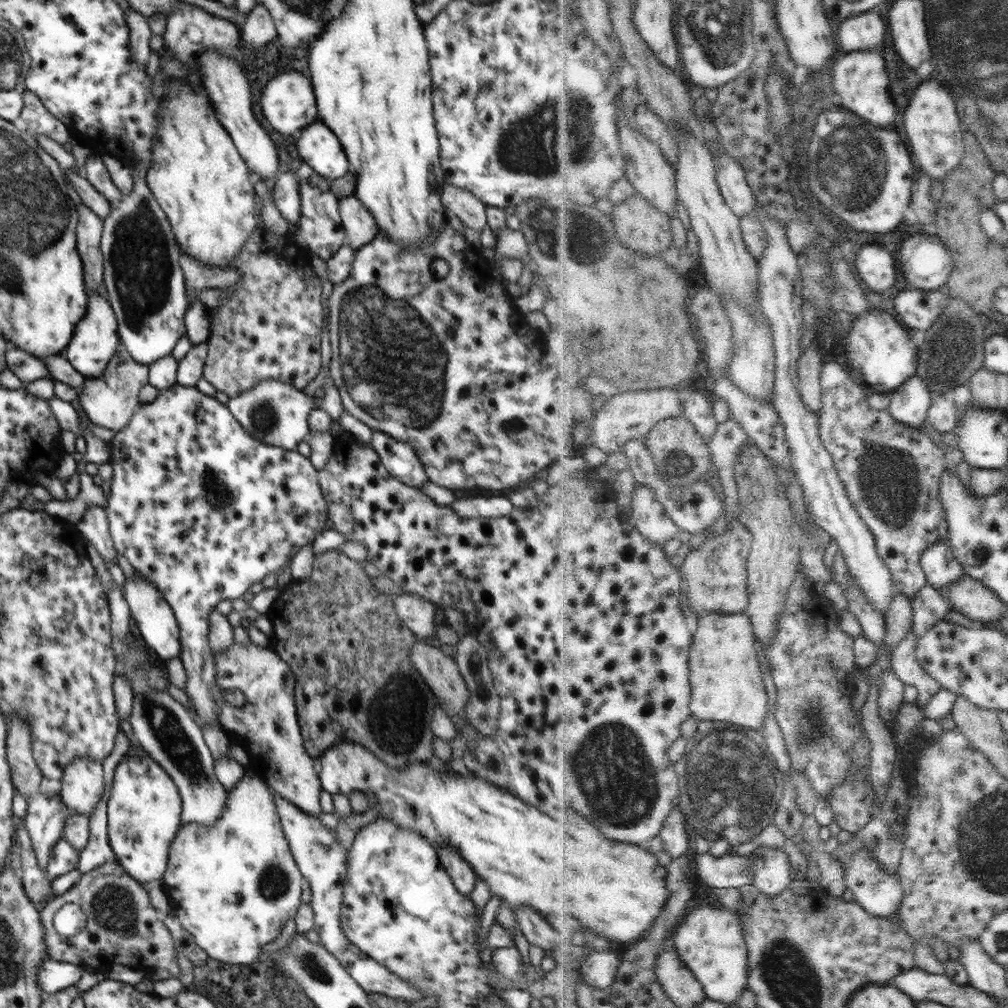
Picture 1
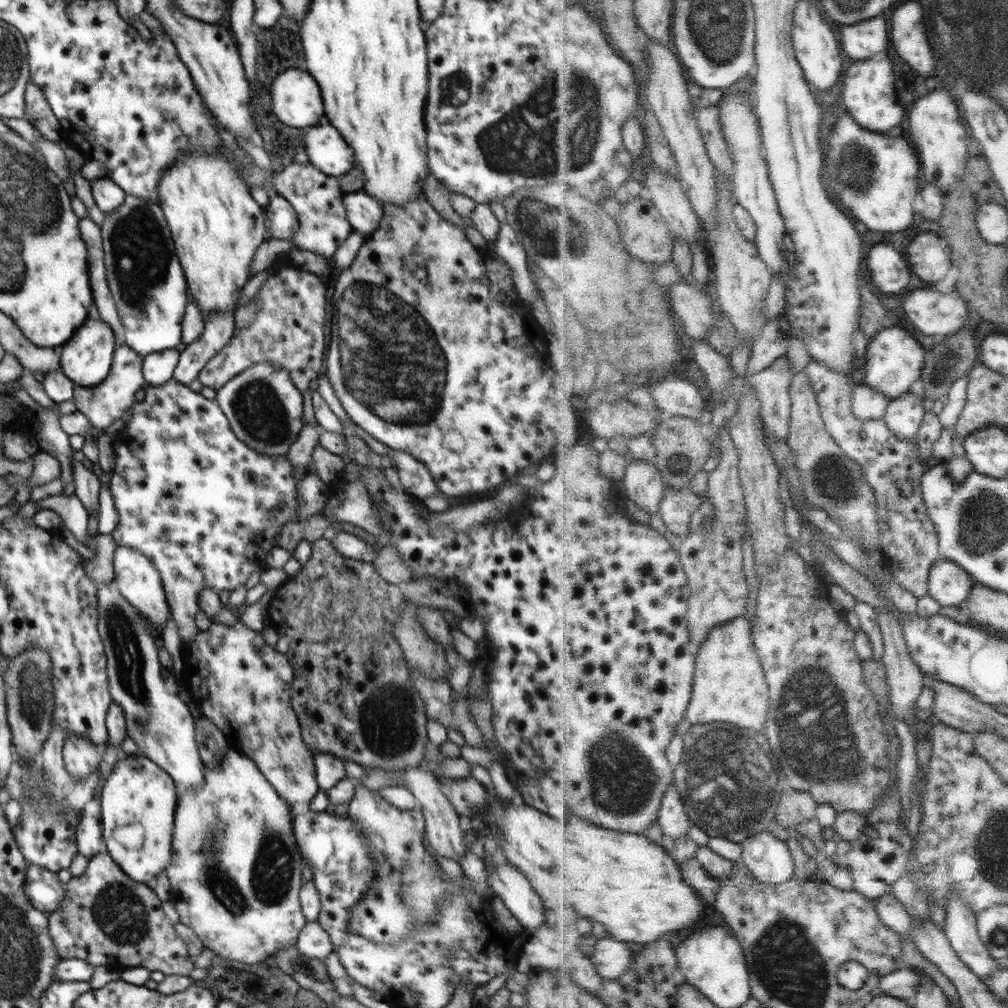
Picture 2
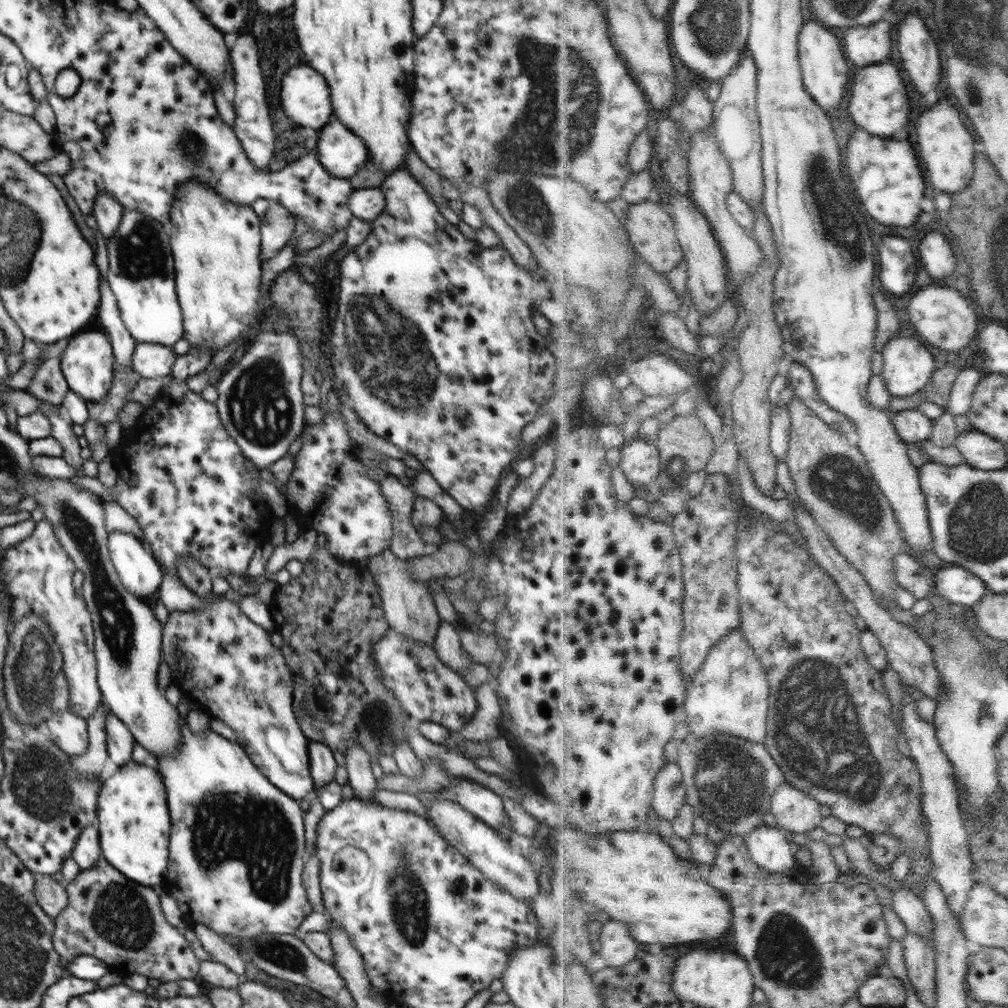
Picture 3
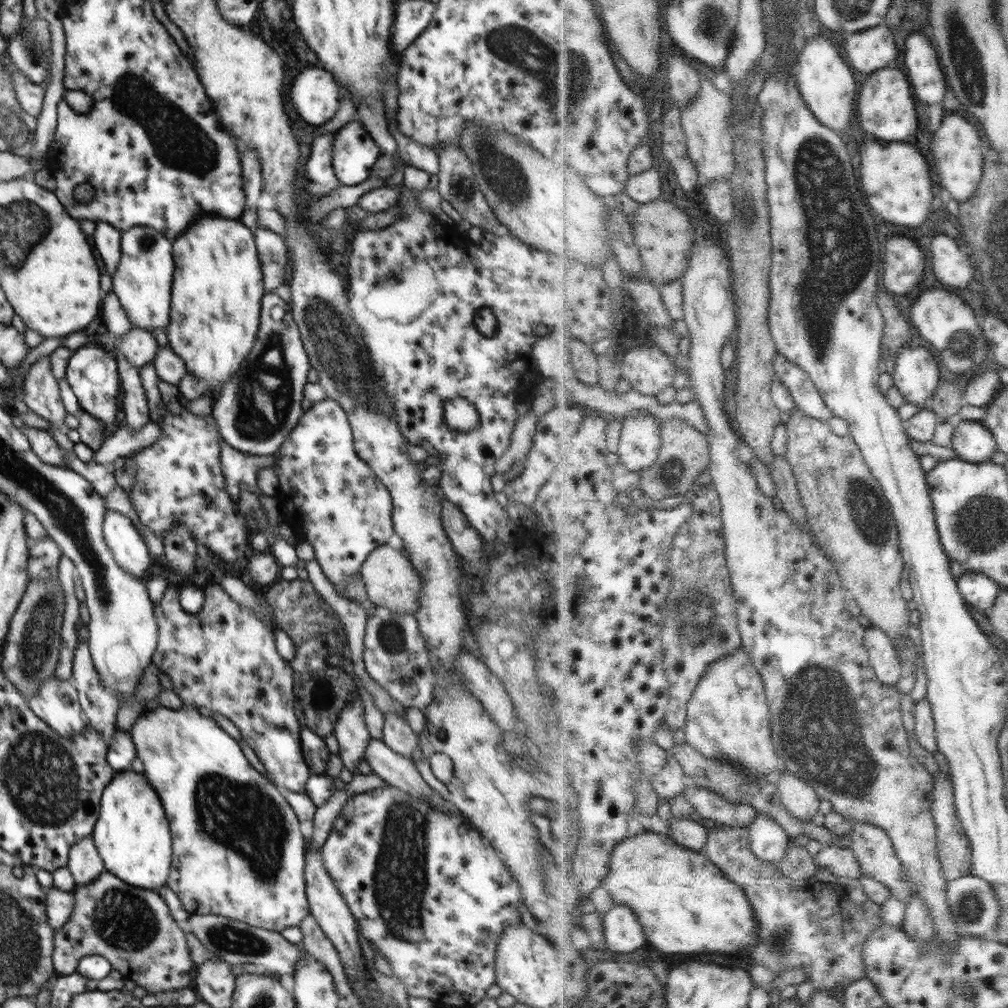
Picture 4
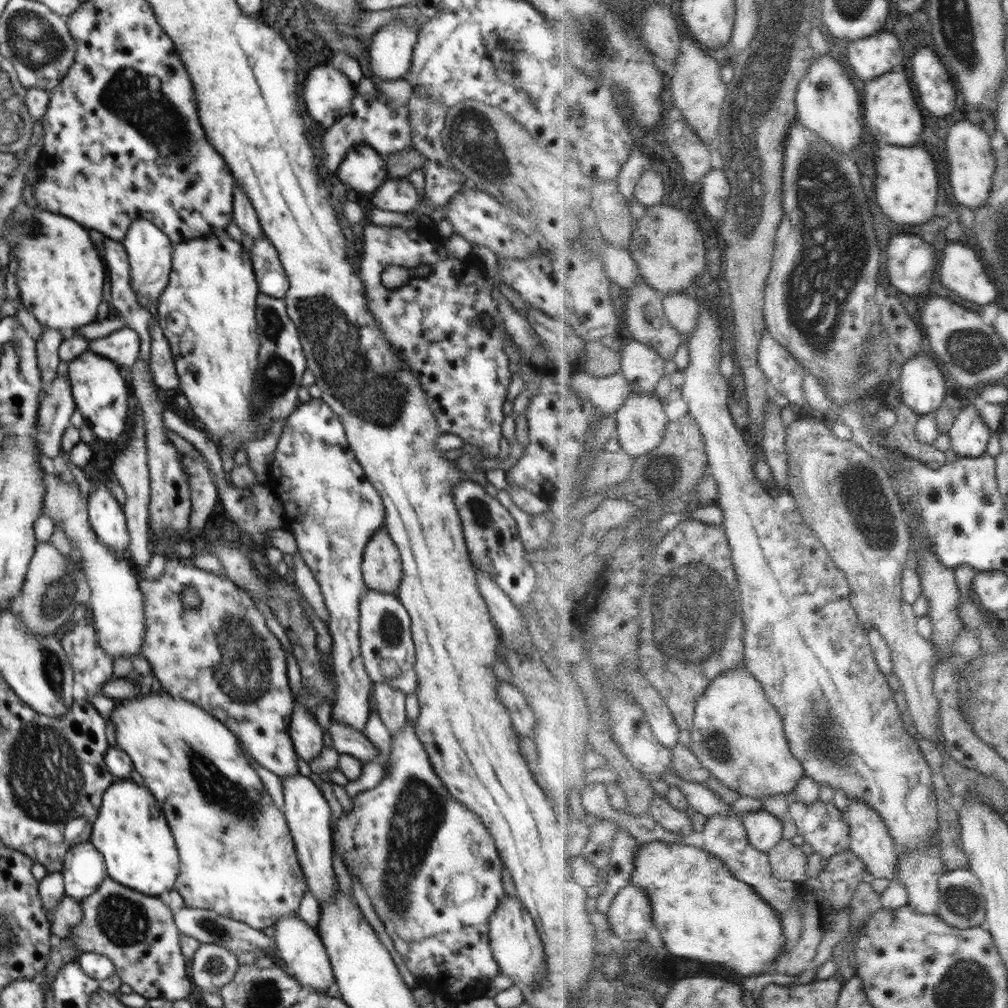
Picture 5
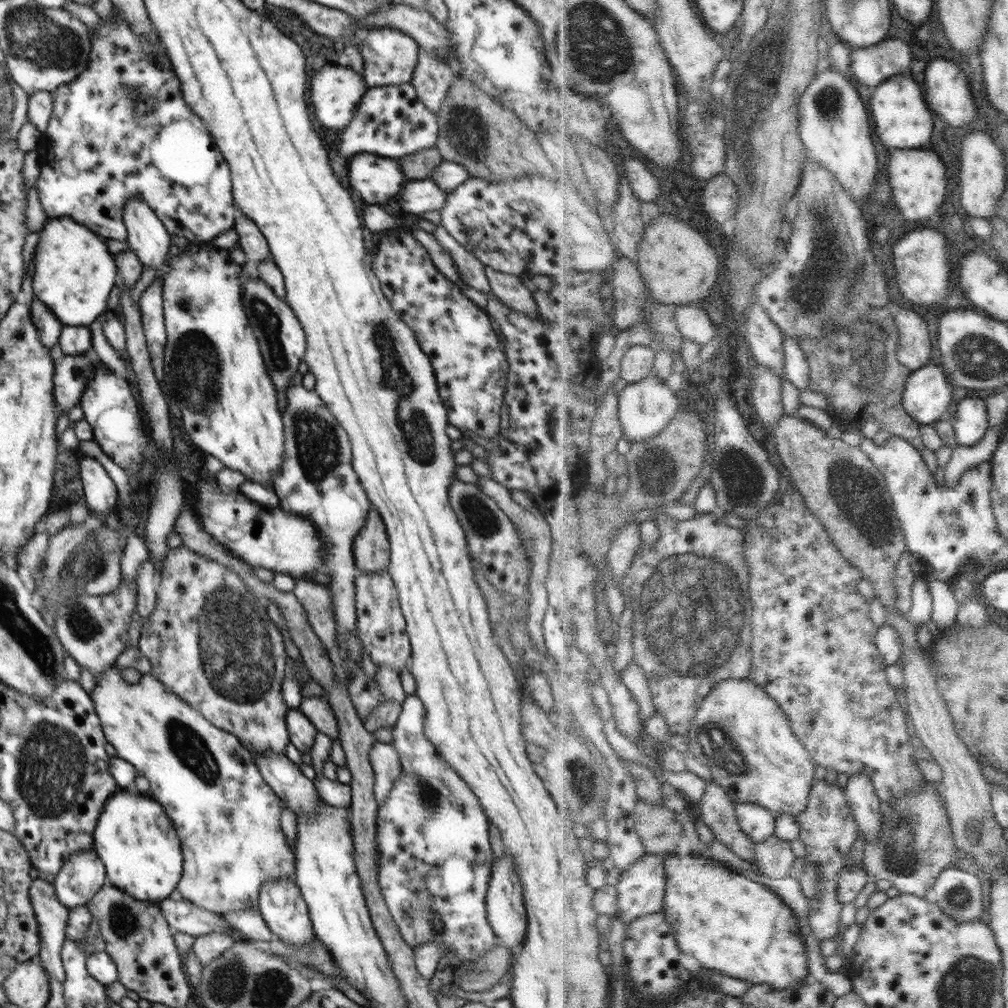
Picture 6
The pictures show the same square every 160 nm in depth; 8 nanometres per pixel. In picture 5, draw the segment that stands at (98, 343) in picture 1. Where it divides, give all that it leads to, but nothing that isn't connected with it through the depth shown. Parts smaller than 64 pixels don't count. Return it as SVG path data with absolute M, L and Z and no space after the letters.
M92 350L69 362L67 380L72 386L72 394L76 407L83 418L91 425L96 438L112 444L124 438L126 420L128 420L128 398L131 399L130 387L119 372L120 366L103 358L102 354Z

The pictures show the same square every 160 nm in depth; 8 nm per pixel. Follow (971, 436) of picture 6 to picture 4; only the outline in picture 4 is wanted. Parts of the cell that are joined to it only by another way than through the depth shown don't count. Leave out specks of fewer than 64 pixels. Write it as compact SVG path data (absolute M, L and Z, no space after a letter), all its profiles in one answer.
M976 420L962 421L952 446L968 462L988 462L999 450L994 431L984 421Z

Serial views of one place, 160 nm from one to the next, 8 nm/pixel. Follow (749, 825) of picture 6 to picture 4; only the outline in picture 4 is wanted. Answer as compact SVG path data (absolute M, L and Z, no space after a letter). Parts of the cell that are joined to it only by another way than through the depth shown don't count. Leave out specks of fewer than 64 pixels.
M761 815L749 828L753 850L758 857L779 864L788 857L790 834L782 824L768 815Z

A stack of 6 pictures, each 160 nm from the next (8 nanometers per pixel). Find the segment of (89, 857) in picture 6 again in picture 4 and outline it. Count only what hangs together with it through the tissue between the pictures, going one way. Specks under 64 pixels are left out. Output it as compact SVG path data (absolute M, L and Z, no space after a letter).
M92 835L82 838L70 848L67 868L75 886L86 886L105 872L103 860L94 845Z

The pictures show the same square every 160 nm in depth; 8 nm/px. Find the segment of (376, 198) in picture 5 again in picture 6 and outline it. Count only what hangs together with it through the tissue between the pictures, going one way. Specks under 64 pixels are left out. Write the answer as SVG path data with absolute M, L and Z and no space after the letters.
M431 177L428 179L408 180L393 201L394 208L402 208L412 214L428 212L428 210L441 210L446 202L448 192L445 192Z

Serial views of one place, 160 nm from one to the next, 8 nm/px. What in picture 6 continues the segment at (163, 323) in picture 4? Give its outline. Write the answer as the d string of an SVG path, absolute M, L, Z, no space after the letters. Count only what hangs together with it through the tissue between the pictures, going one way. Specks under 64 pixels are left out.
M128 198L123 214L127 242L142 266L158 268L166 260L171 234L156 213L141 199Z

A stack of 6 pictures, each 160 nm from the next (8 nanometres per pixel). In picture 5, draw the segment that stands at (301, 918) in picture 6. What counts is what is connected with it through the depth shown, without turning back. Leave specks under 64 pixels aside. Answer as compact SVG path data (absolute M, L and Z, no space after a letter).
M297 914L283 916L272 926L275 928L274 942L276 942L276 954L279 963L282 964L297 979L304 988L311 991L326 994L335 983L333 968L324 946L318 936L318 932L308 926Z

